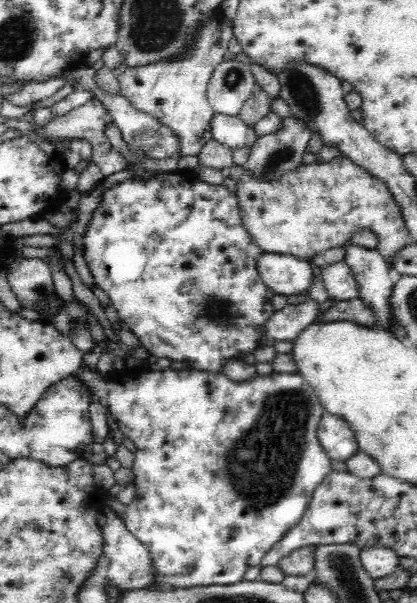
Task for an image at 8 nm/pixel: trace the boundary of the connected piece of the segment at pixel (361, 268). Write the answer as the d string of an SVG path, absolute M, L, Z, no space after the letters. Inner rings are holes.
M349 240L342 246L344 247L344 263L348 264L354 278L357 280L359 286L359 297L376 316L376 322L379 323L379 328L387 329L388 322L390 322L389 304L390 292L394 282L388 276L389 266L386 264L384 257L377 251L376 248L364 248L351 244Z

